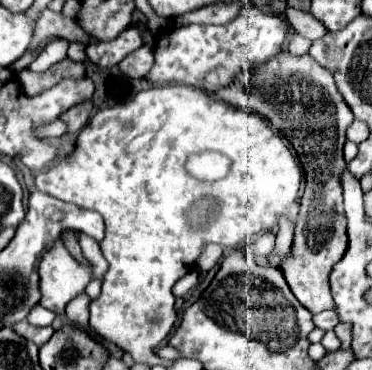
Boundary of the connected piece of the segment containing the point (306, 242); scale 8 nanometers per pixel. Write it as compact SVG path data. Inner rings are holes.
M283 51L249 75L249 85L241 81L217 91L217 99L251 109L277 127L295 147L305 171L305 191L299 199L299 217L289 257L281 261L281 273L289 289L311 313L333 309L329 273L347 249L345 211L341 193L341 171L347 169L343 159L345 131L353 121L353 113L333 83L333 75L321 67L311 55L291 57Z

